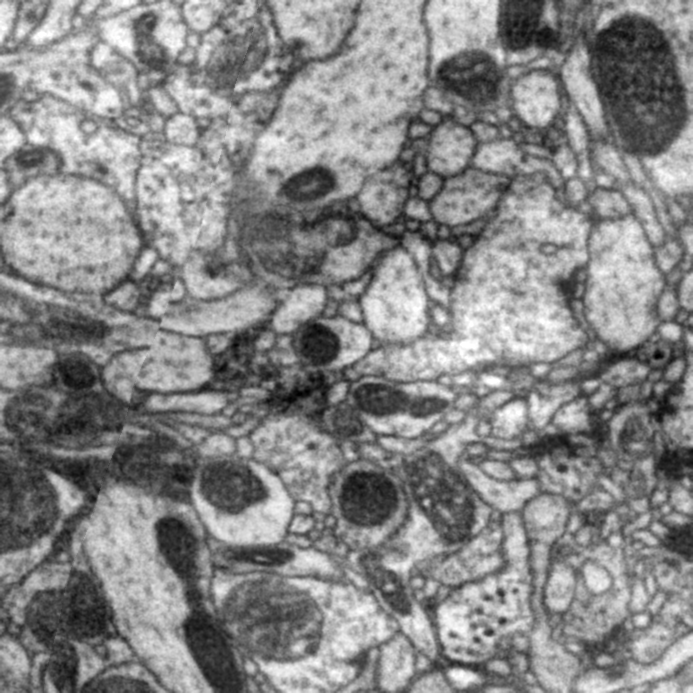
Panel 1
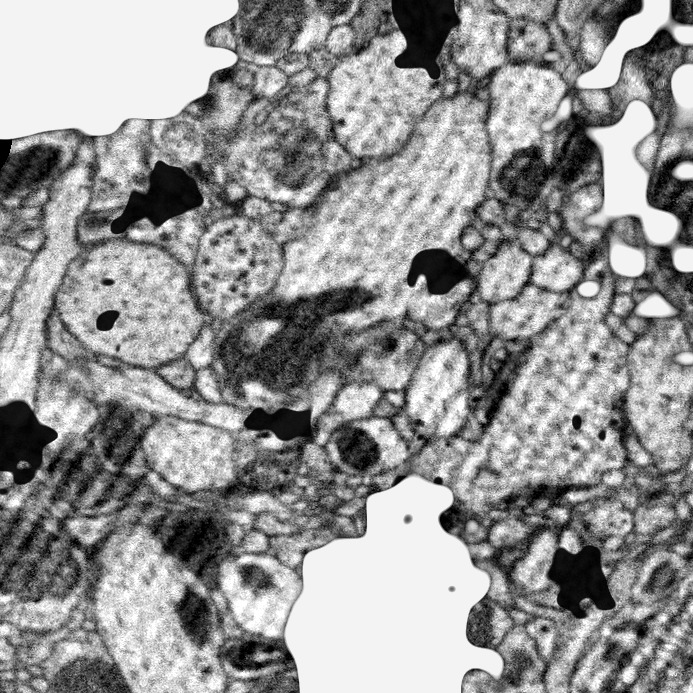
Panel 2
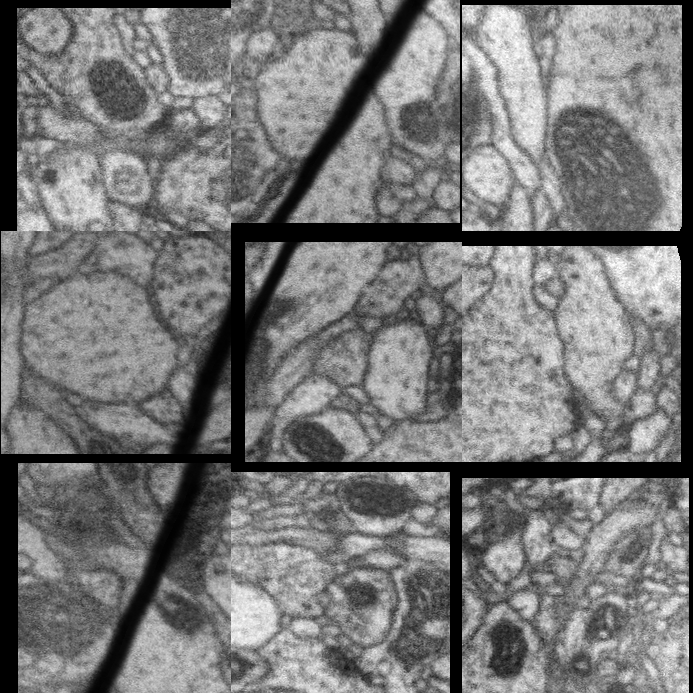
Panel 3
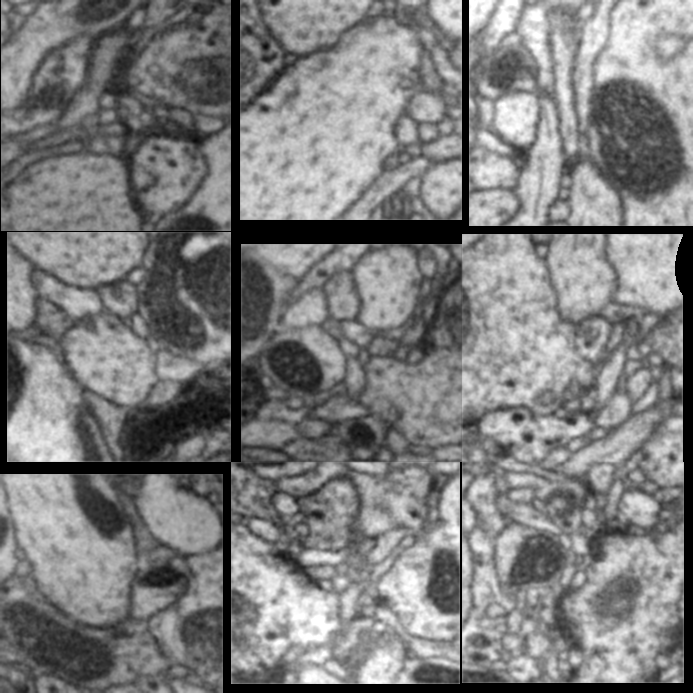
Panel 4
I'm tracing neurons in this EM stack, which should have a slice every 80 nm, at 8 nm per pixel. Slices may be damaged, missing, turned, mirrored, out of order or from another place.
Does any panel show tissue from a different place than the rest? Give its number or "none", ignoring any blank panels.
none

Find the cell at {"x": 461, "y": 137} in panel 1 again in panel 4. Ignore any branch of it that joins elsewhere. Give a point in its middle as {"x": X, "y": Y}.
{"x": 445, "y": 187}

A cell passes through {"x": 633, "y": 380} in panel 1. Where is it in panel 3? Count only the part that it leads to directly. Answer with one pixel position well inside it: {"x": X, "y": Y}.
{"x": 616, "y": 489}

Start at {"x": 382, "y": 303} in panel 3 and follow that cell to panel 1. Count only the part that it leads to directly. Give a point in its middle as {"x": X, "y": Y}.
{"x": 383, "y": 200}

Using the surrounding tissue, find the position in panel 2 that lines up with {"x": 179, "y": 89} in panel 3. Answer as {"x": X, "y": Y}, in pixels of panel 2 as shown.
{"x": 244, "y": 53}

